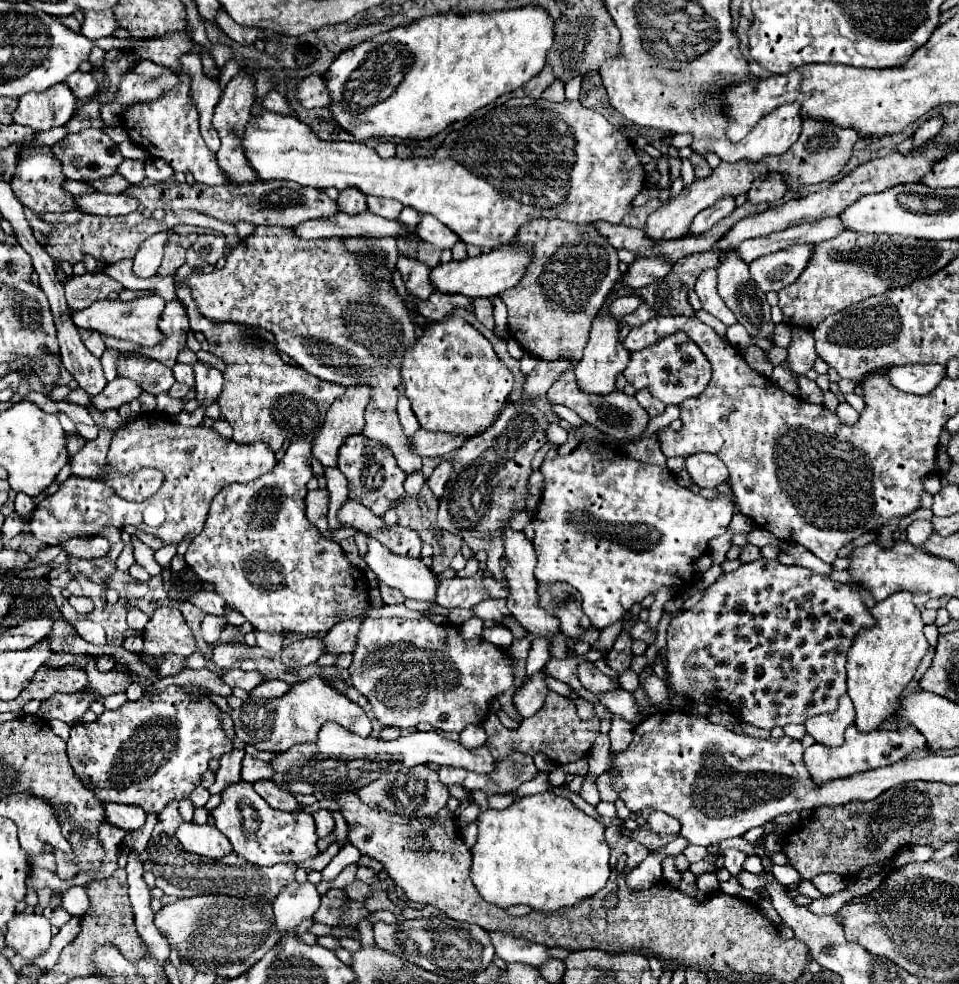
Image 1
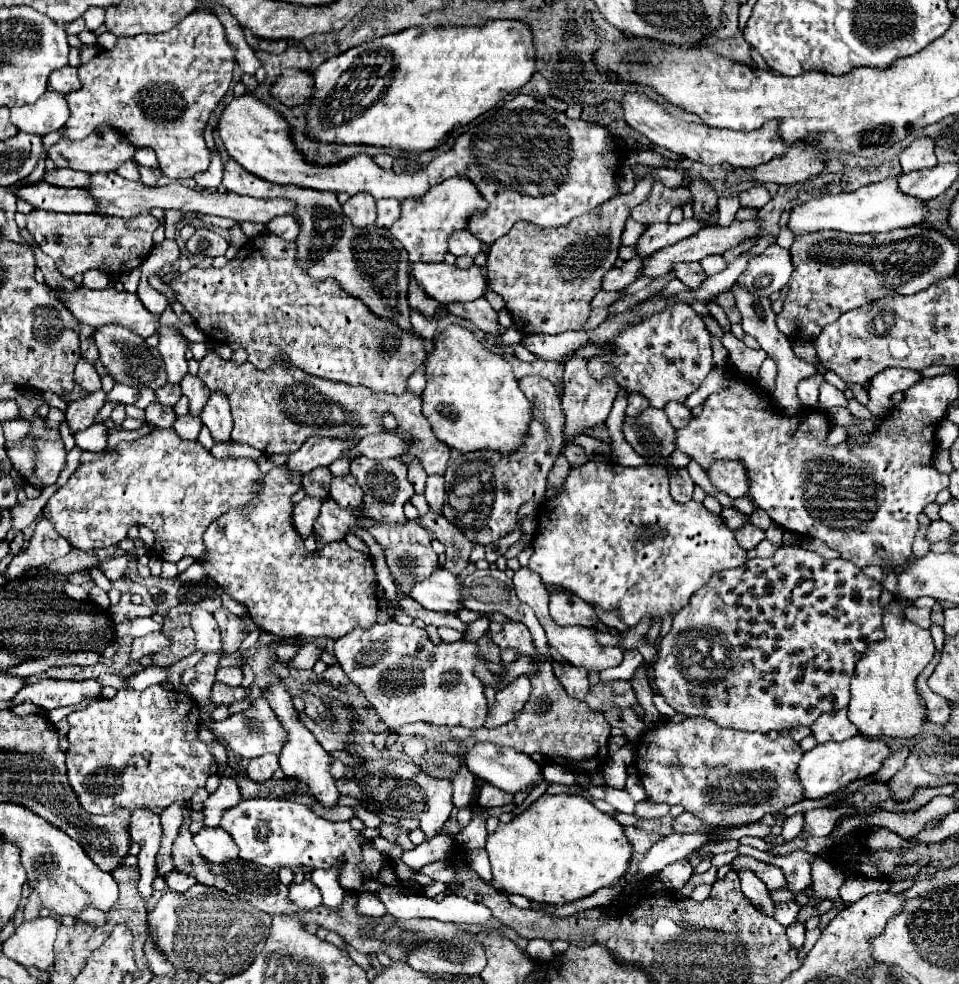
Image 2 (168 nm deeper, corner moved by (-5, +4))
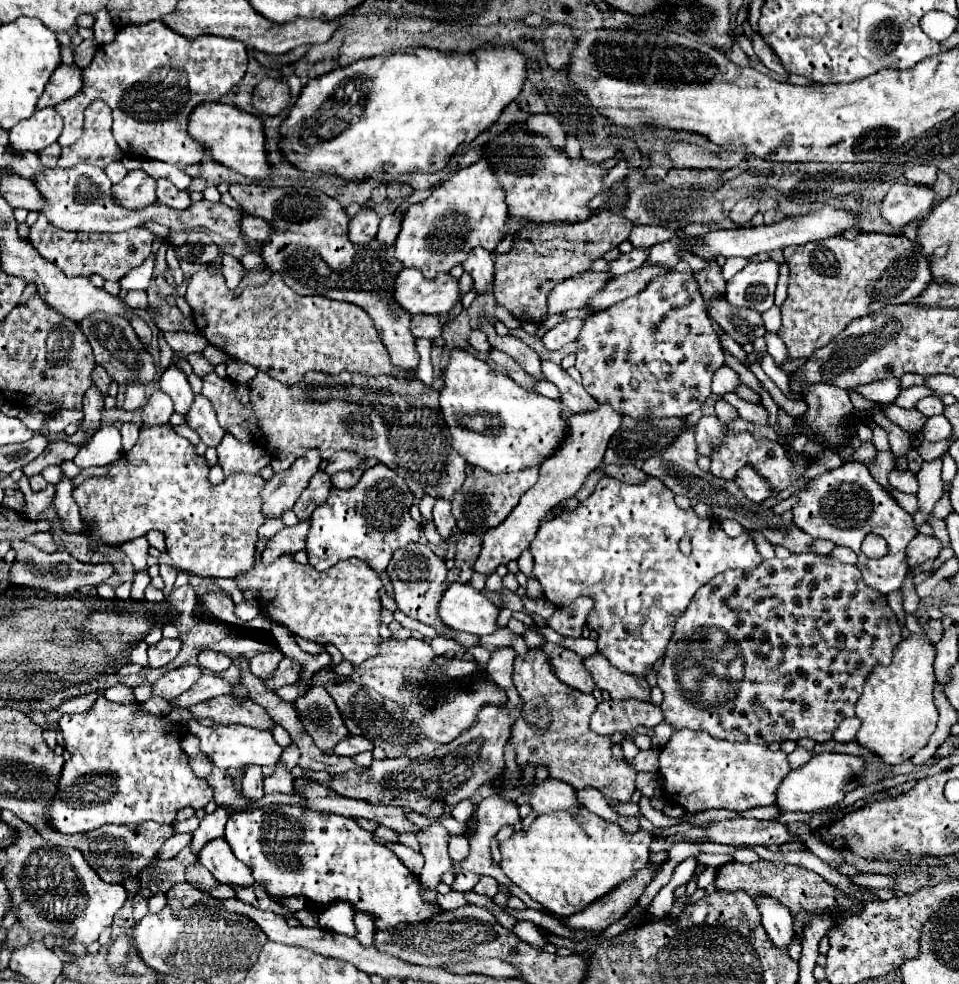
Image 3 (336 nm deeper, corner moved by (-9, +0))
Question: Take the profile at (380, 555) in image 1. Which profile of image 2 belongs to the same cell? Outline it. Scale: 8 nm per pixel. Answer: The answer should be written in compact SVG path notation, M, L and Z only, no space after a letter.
M438 566L428 578L416 580L412 584L410 598L414 598L426 610L456 612L462 608L458 592L460 592L458 578L446 568Z

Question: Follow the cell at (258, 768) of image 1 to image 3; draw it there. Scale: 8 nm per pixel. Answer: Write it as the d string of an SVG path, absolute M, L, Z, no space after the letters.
M248 766L244 772L244 780L242 780L242 794L250 800L250 802L258 802L264 796L262 790L262 770L260 766Z

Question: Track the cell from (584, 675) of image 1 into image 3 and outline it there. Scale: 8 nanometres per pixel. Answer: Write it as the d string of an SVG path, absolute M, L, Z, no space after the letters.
M608 700L592 714L590 728L596 734L612 736L614 732L632 732L638 726L656 728L660 722L660 706L640 704L640 700Z

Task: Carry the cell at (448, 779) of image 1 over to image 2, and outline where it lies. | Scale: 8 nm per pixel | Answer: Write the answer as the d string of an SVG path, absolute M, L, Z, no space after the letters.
M462 764L450 782L454 788L454 806L458 806L458 808L468 806L472 792L474 792L474 774Z

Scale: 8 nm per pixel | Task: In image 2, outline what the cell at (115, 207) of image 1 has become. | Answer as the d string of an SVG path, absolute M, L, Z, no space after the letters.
M38 182L16 192L18 198L30 202L34 208L52 212L96 212L98 200L86 188L62 188L48 182Z

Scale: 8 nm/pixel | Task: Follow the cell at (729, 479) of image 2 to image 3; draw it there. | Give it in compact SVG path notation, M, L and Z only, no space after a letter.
M752 466L740 468L736 482L738 482L740 490L746 494L746 498L750 498L752 502L764 502L766 498L772 496L770 484L766 480L762 480L760 474Z

